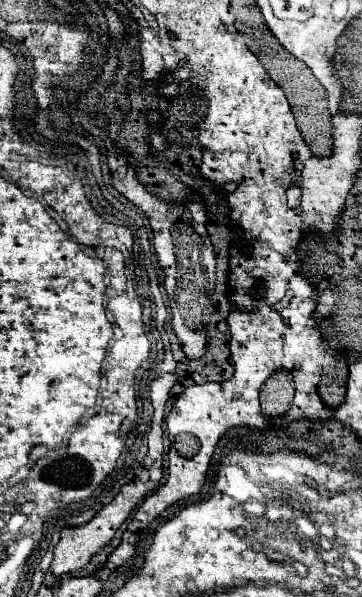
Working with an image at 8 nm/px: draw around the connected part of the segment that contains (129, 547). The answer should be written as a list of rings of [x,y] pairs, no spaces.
[[[122,541],[120,543],[120,547],[110,555],[110,559],[106,561],[106,565],[104,565],[104,569],[100,571],[100,575],[104,575],[104,579],[108,579],[118,567],[122,567],[132,555],[136,553],[136,547],[134,547],[134,543],[130,543],[130,541]]]

